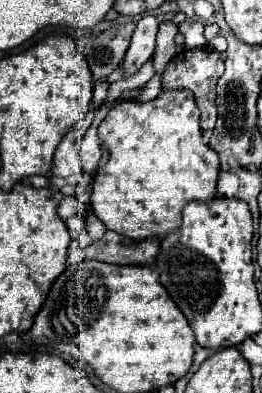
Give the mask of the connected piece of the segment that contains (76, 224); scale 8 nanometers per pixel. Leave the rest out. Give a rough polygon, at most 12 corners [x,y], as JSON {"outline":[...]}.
{"outline":[[80,216],[66,220],[70,236],[76,240],[84,230]]}

